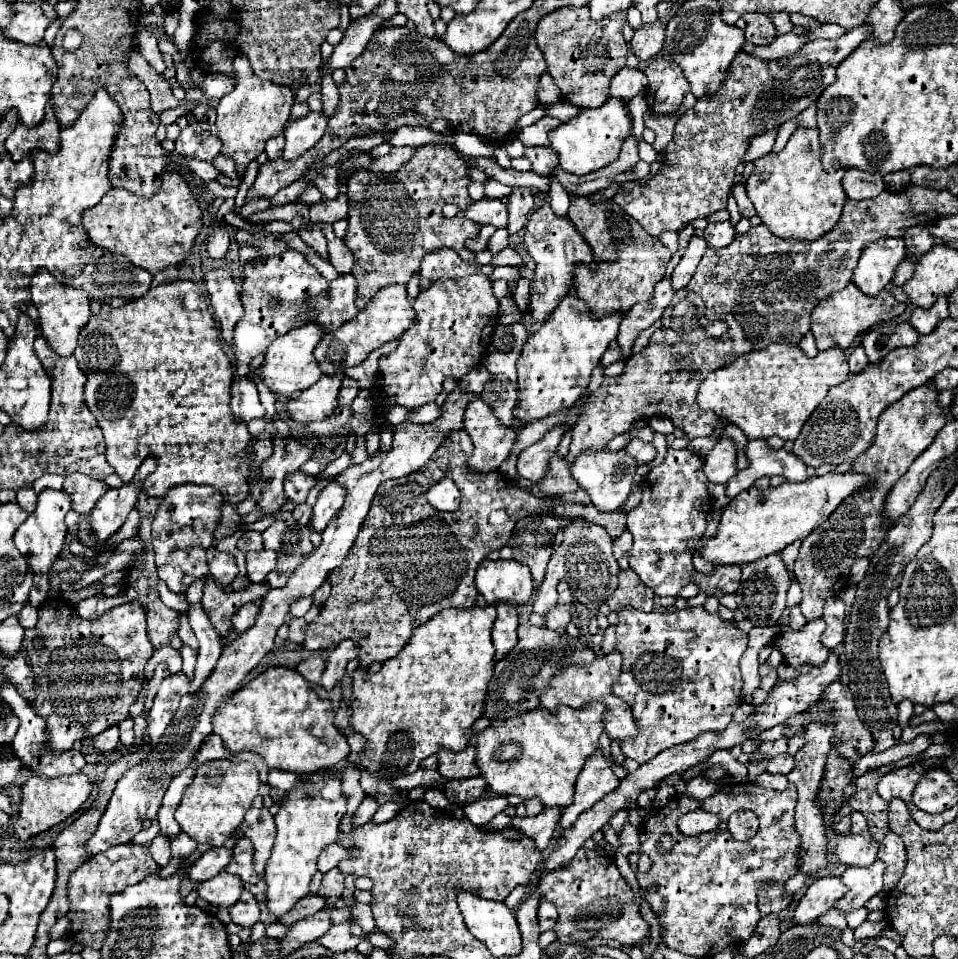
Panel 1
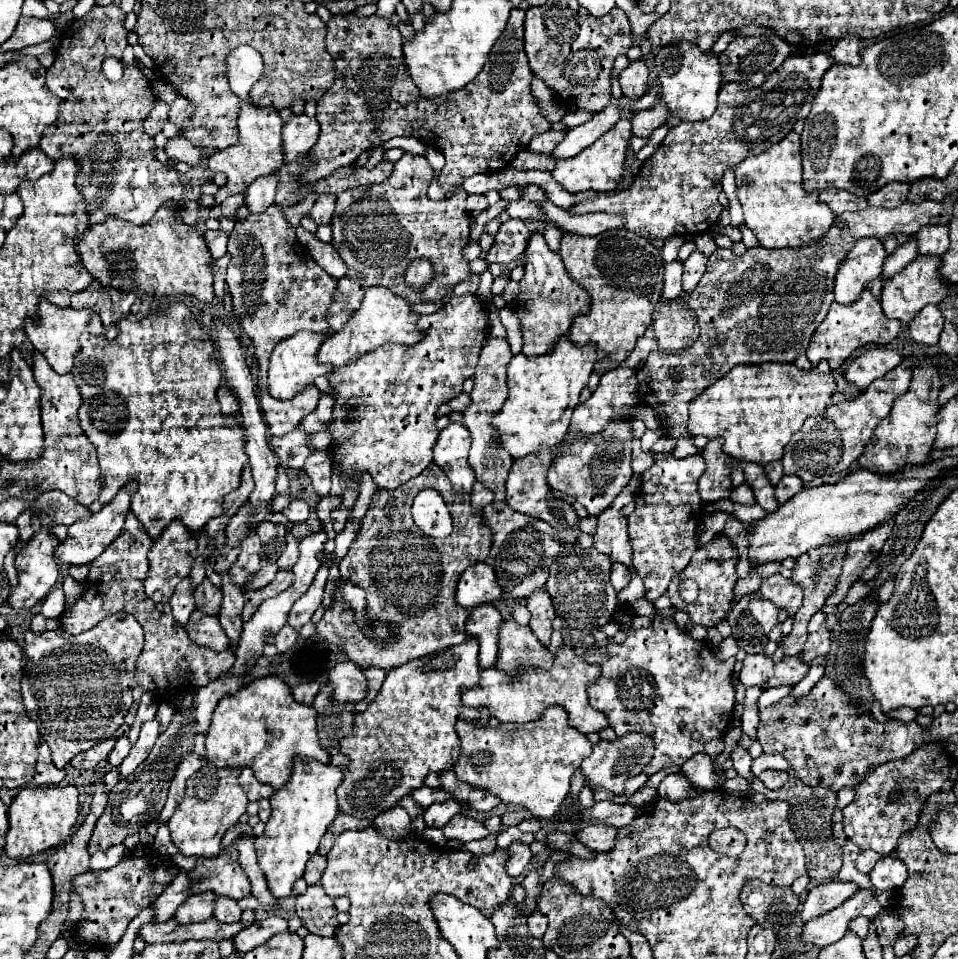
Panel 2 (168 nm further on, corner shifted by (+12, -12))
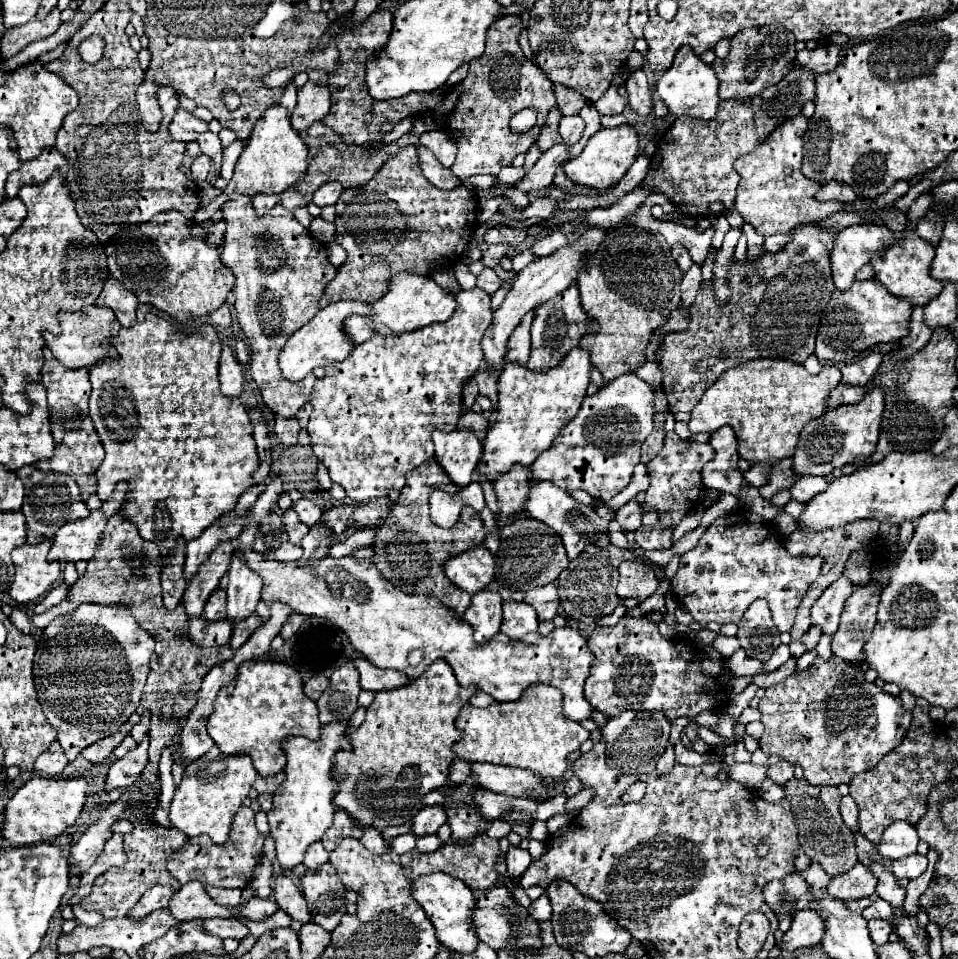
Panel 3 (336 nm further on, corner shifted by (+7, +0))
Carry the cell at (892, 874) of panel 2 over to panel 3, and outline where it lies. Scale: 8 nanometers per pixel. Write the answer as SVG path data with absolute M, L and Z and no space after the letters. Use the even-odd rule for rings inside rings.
M920 853L908 855L904 859L898 859L892 863L892 873L896 877L908 877L908 879L916 879L926 871L926 857Z

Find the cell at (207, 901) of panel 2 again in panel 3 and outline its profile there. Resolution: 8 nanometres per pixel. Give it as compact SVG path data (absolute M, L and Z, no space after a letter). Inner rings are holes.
M192 881L184 887L180 887L180 891L174 893L170 907L172 915L178 921L192 921L192 919L210 919L210 917L230 917L230 909L228 907L220 907L218 903L214 903L204 885L200 881Z

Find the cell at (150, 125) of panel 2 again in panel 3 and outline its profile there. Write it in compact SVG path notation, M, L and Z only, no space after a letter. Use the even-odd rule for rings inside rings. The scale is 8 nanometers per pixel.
M178 107L176 115L174 115L174 119L172 119L172 123L170 123L168 129L170 129L172 139L188 143L188 141L196 141L198 133L202 133L202 131L208 129L208 123L204 123L200 119L194 119L192 113L188 113L186 109Z

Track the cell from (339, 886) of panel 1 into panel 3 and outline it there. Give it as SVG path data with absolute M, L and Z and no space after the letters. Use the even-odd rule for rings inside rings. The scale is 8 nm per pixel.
M324 863L318 871L306 871L300 883L312 921L326 931L334 931L346 913L348 903L346 889L338 879L336 869L330 863Z

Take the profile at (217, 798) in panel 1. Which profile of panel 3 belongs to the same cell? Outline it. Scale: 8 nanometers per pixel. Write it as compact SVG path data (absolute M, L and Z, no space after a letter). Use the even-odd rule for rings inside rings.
M212 747L206 755L202 755L184 769L182 783L176 789L170 805L172 827L186 833L188 837L206 833L212 843L226 843L232 817L242 807L242 801L248 797L256 777L258 773L248 755L224 755L218 747Z

